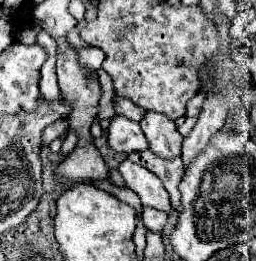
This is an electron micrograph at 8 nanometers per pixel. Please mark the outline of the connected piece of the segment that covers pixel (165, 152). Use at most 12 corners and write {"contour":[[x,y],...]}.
{"contour":[[148,111],[140,121],[150,151],[164,159],[180,157],[182,135],[174,121]]}

